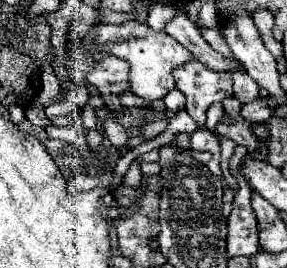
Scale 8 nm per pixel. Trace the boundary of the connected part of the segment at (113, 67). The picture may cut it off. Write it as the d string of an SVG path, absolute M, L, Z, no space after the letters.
M99 54L95 60L97 60L97 64L89 72L87 80L97 86L97 90L105 98L107 108L111 108L115 112L121 112L123 106L117 100L117 96L129 90L127 62L123 62L119 58L113 58L113 56L107 56L107 54Z

